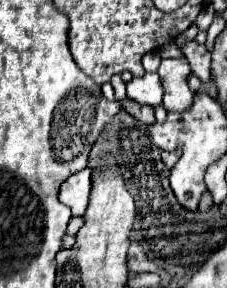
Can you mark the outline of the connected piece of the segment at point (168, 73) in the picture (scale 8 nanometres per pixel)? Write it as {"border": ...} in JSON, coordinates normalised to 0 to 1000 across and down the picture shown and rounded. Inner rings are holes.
{"border":[[[714,208],[696,257],[722,292],[714,368],[731,375],[731,389],[819,389],[855,347],[855,319],[819,292],[819,264],[837,257],[828,215]]]}

